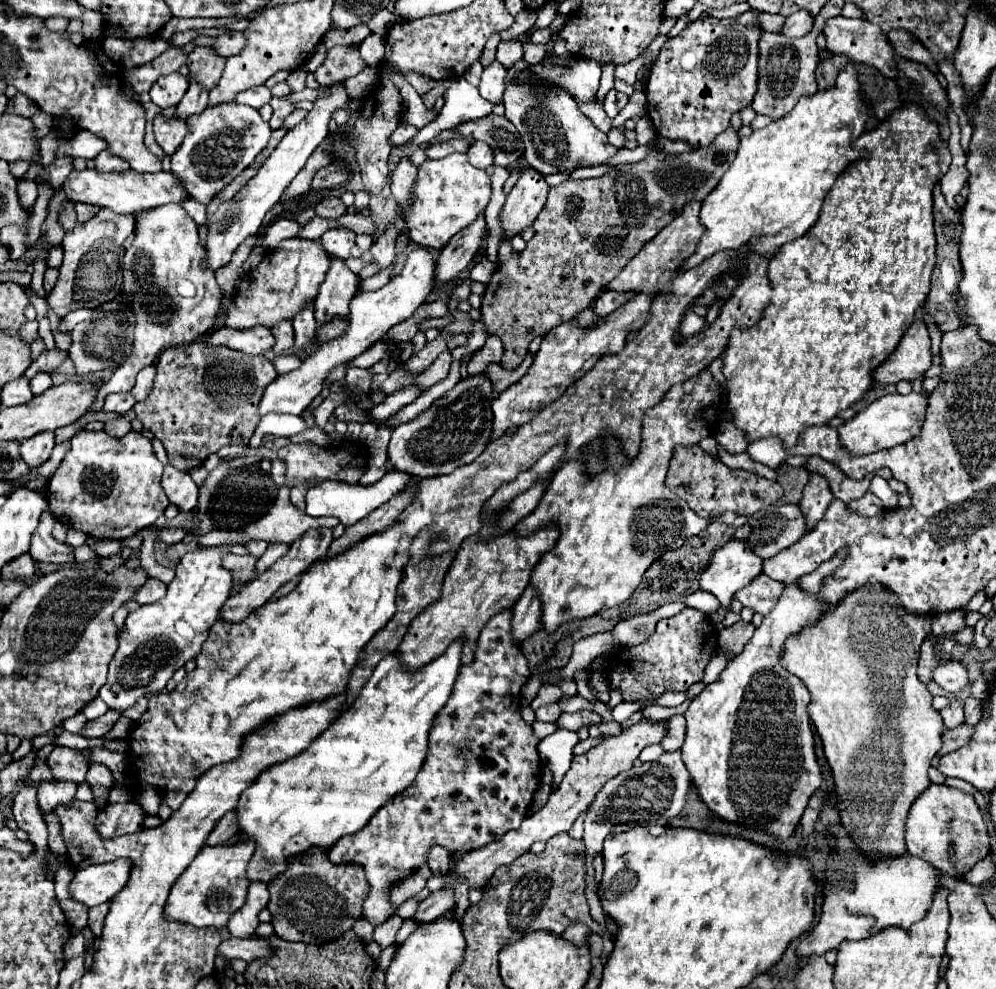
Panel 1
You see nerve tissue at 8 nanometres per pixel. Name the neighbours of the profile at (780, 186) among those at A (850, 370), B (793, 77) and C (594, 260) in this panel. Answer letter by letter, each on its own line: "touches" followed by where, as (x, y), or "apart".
A: touches (827, 194)
B: touches (795, 105)
C: touches (724, 173)

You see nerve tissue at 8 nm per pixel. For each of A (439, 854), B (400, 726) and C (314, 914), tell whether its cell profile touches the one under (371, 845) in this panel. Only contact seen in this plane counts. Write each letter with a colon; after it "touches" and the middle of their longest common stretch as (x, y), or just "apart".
A: touches (438, 845)
B: touches (417, 772)
C: touches (364, 876)

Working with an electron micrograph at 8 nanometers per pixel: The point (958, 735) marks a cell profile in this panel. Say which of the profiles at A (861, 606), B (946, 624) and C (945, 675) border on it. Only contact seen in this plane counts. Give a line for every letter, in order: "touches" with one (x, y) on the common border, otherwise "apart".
A: touches (941, 740)
B: apart
C: apart

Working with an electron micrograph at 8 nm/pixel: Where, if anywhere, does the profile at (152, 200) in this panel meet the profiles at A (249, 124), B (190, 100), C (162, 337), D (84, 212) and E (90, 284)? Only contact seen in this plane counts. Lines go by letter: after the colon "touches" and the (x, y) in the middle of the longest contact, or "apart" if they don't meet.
A: touches (181, 182)
B: apart
C: touches (158, 206)
D: touches (88, 204)
E: touches (116, 211)

